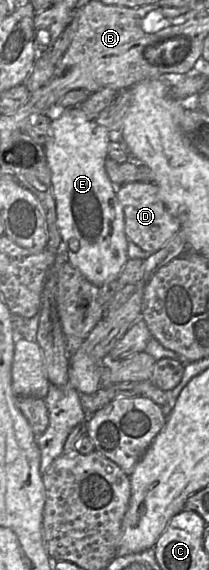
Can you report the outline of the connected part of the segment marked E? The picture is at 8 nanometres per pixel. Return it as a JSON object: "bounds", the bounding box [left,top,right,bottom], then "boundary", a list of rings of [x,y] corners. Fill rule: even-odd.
{"bounds":[43,107,129,287],"boundary":[[[72,107],[52,120],[50,135],[43,146],[51,171],[57,226],[69,261],[98,287],[117,280],[129,259],[124,211],[117,198],[117,187],[105,169],[110,142],[108,128],[89,119],[79,107]]]}

